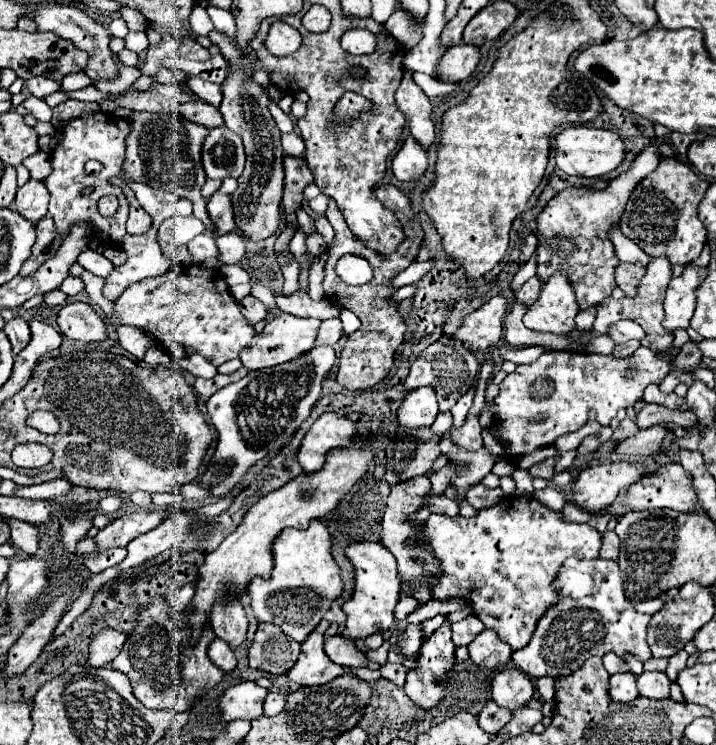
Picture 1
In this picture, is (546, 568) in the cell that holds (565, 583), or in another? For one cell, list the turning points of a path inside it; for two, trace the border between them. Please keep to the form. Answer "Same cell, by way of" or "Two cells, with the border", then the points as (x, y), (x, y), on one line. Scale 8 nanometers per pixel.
Two cells, with the border (551, 607), (560, 601), (560, 597), (556, 594), (553, 587), (553, 581), (556, 579), (560, 566), (570, 558), (578, 558)

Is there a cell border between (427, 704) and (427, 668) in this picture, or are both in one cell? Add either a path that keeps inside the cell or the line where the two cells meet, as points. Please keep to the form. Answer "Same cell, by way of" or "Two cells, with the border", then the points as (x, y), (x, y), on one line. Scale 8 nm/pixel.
Same cell, by way of (429, 688)

